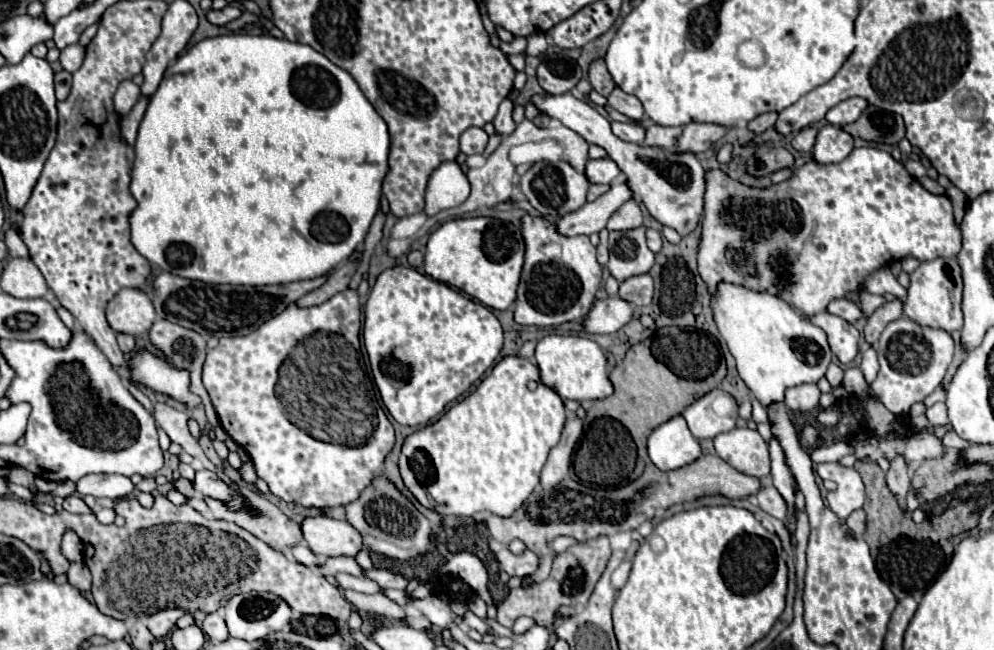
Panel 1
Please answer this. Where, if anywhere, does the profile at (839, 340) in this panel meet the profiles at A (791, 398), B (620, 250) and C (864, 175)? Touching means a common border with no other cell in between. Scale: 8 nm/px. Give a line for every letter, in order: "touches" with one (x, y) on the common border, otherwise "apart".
A: apart
B: apart
C: touches (817, 312)

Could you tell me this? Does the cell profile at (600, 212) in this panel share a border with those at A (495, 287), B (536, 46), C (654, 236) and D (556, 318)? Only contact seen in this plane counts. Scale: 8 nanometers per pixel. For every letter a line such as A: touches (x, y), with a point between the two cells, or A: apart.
A: apart
B: apart
C: apart
D: touches (566, 235)

